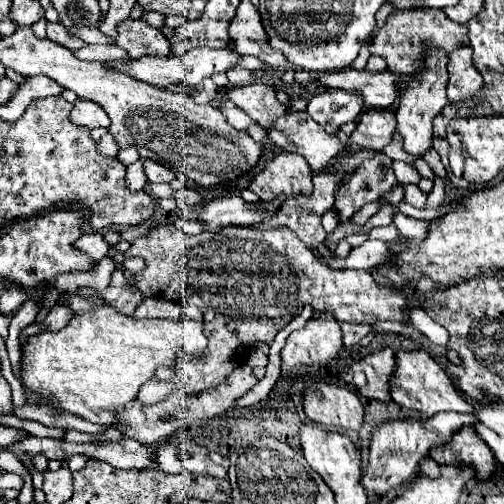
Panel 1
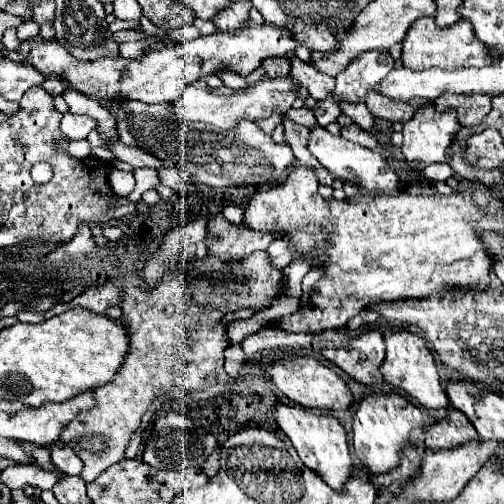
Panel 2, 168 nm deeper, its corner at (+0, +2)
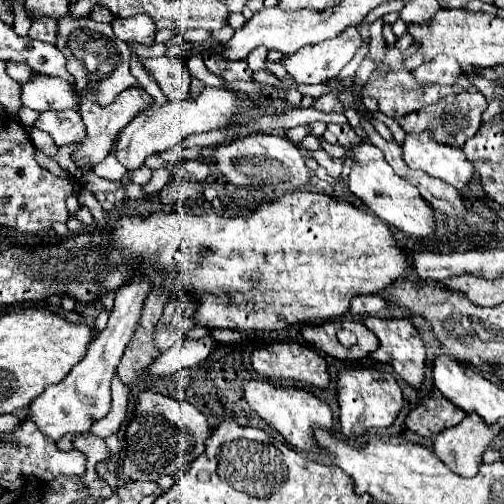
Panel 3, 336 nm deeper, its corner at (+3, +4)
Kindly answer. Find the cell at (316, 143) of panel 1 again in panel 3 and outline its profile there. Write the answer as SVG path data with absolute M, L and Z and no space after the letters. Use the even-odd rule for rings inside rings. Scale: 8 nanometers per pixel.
M360 143L352 145L348 149L348 157L352 157L352 173L350 173L350 183L352 183L352 193L362 199L366 207L370 207L382 221L398 227L404 231L408 237L414 239L432 239L434 237L434 213L428 207L428 203L420 197L418 189L398 177L392 167L386 163L382 151L374 147L372 143Z

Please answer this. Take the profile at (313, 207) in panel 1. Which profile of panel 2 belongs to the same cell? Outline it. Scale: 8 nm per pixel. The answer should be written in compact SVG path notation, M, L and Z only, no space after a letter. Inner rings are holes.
M221 213L213 215L207 223L205 245L221 263L239 263L253 251L265 251L271 241L273 237L267 237L267 233L251 233L251 229L231 225Z

